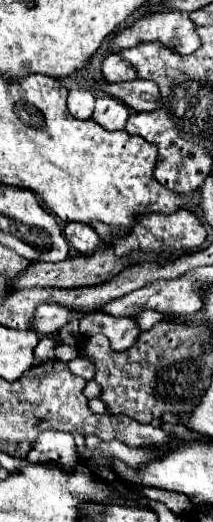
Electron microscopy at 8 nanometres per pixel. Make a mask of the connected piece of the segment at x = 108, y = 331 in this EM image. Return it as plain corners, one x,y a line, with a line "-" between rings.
93,313
93,317
81,319
81,333
85,337
103,333
115,351
125,351
139,335
133,317
109,317
109,313

